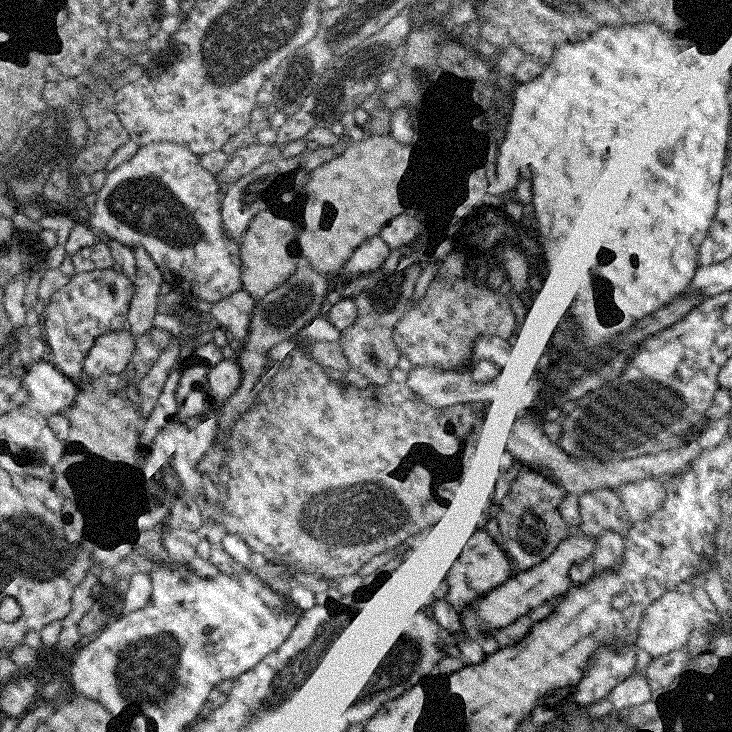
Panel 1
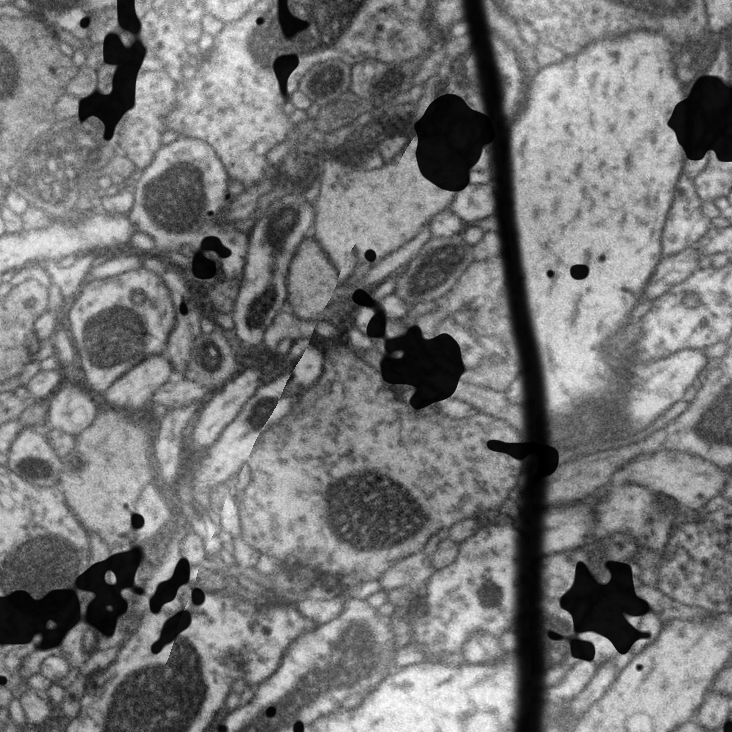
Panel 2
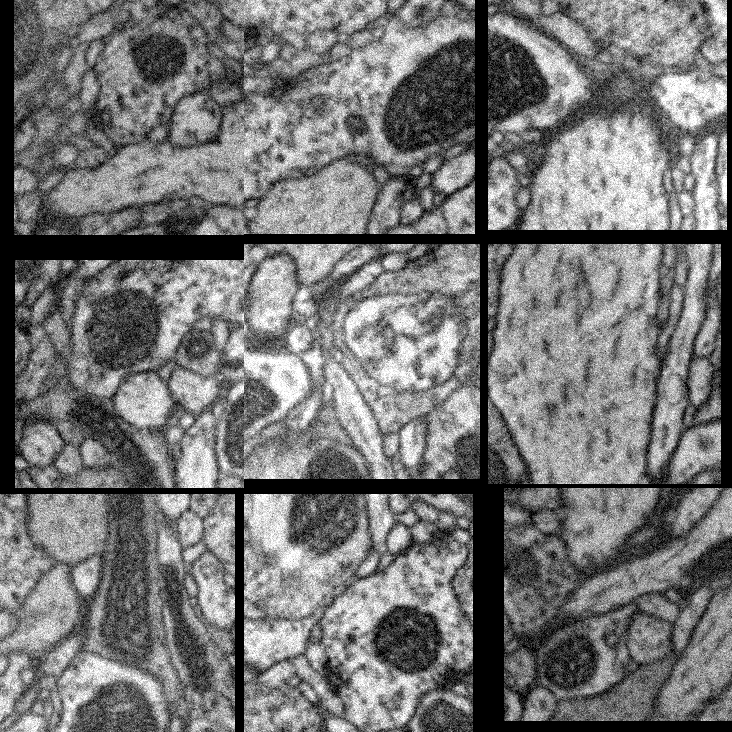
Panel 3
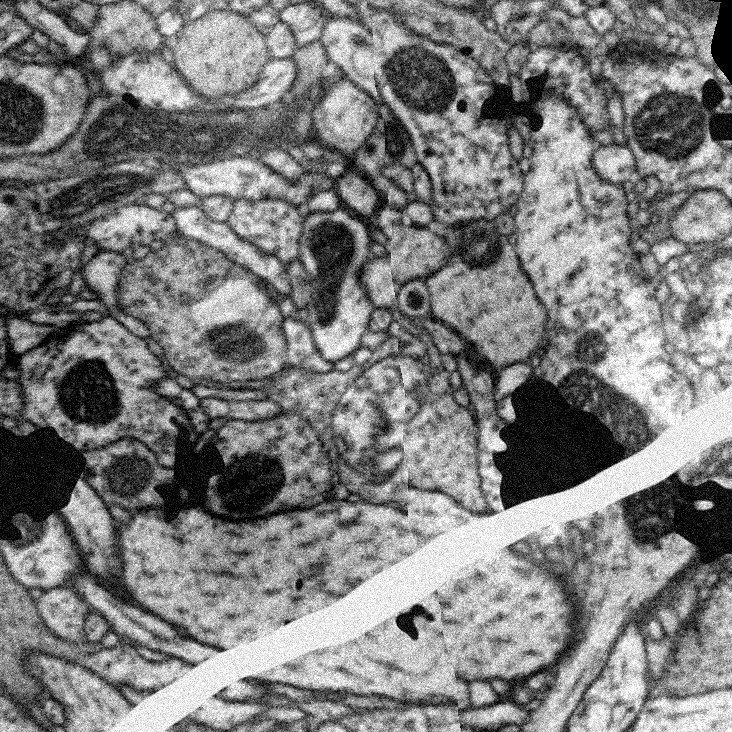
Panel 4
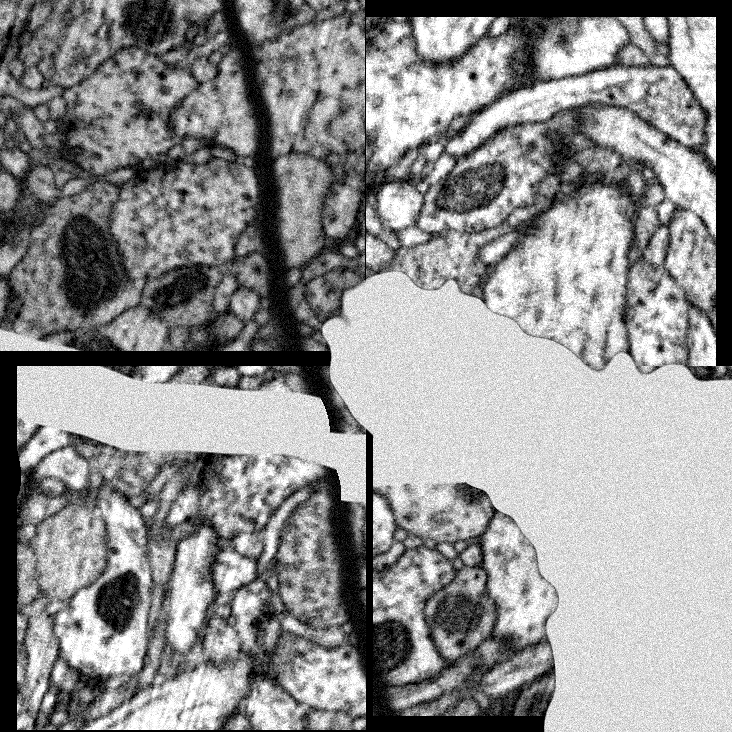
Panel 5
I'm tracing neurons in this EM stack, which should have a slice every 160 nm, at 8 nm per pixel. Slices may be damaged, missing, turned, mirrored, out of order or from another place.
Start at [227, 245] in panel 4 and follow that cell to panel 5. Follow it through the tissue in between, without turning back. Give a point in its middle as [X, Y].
[232, 572]

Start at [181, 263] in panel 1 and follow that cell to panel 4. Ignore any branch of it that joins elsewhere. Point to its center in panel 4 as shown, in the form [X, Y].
[612, 163]

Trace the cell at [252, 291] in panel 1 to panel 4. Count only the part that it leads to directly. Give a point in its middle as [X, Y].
[402, 252]

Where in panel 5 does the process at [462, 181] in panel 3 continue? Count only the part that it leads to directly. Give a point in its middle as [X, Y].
[660, 96]

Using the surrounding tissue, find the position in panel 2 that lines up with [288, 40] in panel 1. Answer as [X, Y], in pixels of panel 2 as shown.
[328, 48]

